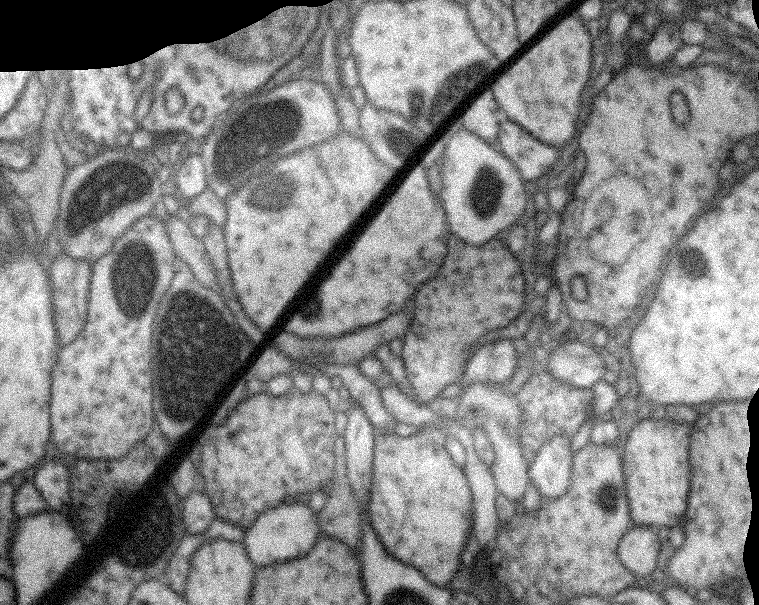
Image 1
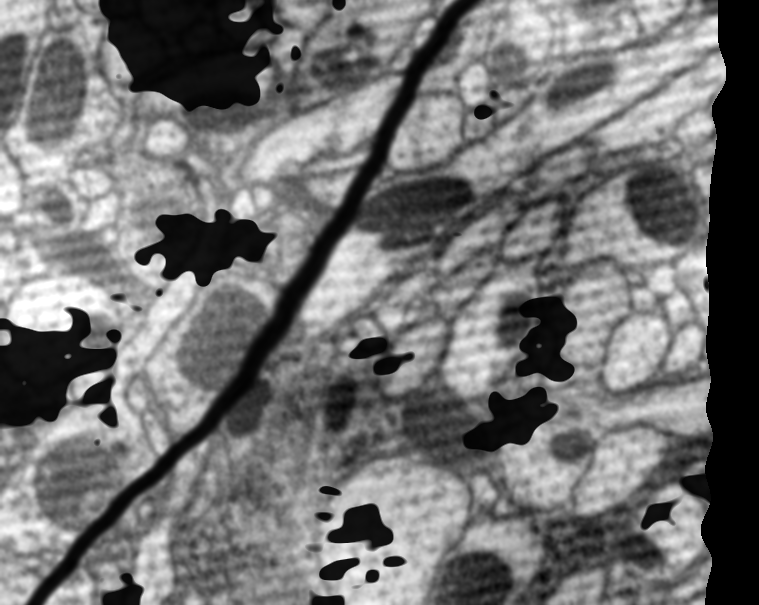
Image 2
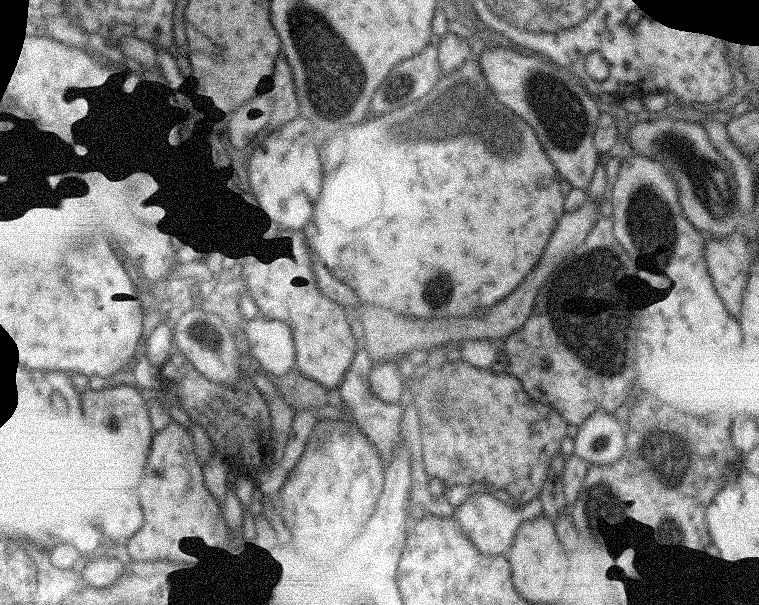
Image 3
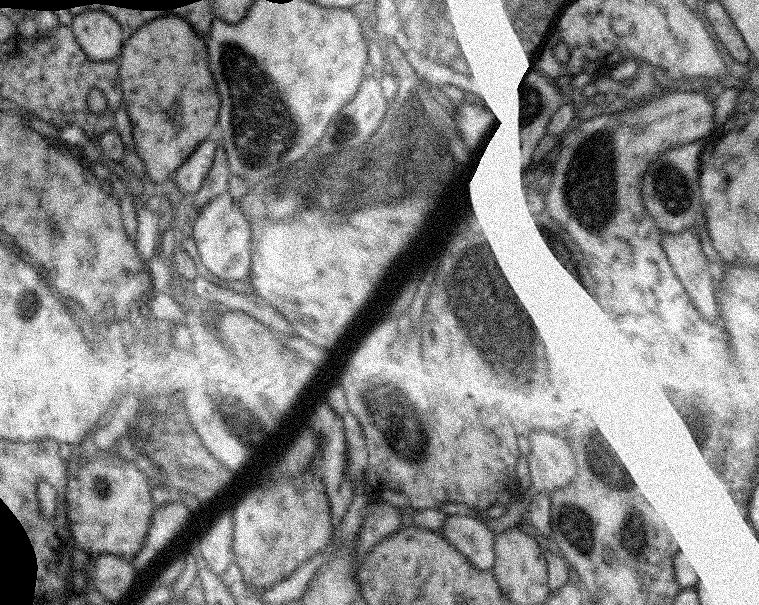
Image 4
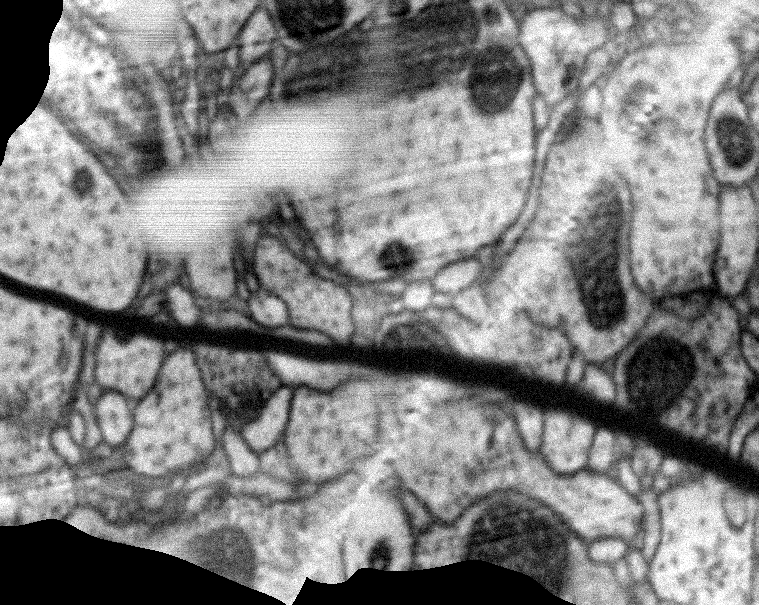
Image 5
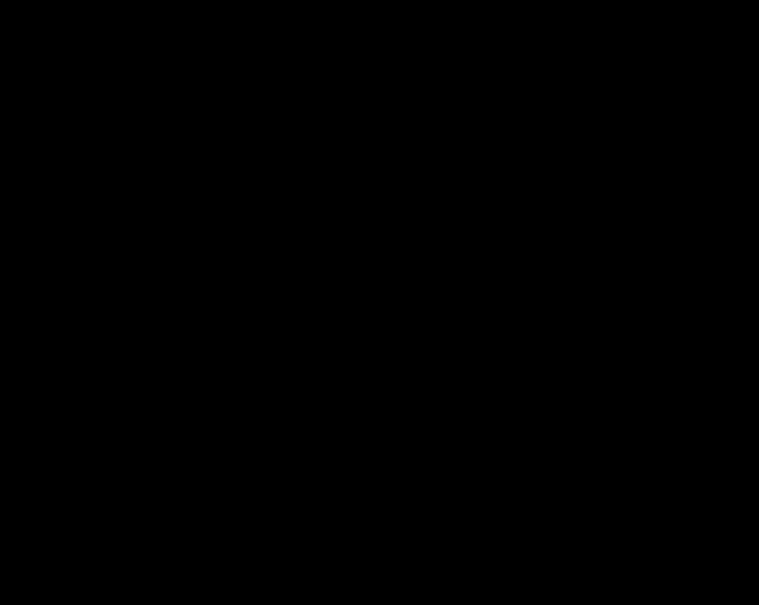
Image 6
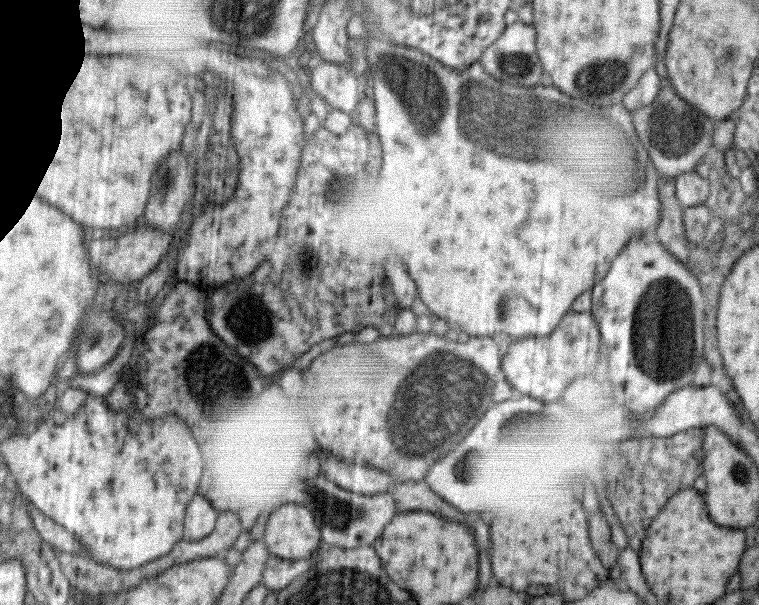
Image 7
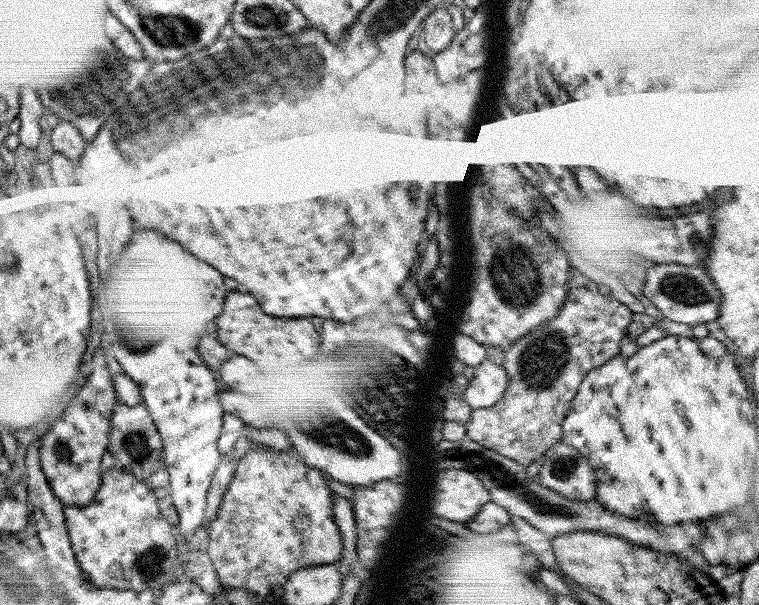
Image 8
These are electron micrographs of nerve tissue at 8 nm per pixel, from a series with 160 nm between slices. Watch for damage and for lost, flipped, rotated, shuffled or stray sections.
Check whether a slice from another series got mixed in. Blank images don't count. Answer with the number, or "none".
2

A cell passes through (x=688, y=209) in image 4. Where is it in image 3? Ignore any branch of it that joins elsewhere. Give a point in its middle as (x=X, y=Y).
(x=706, y=184)

